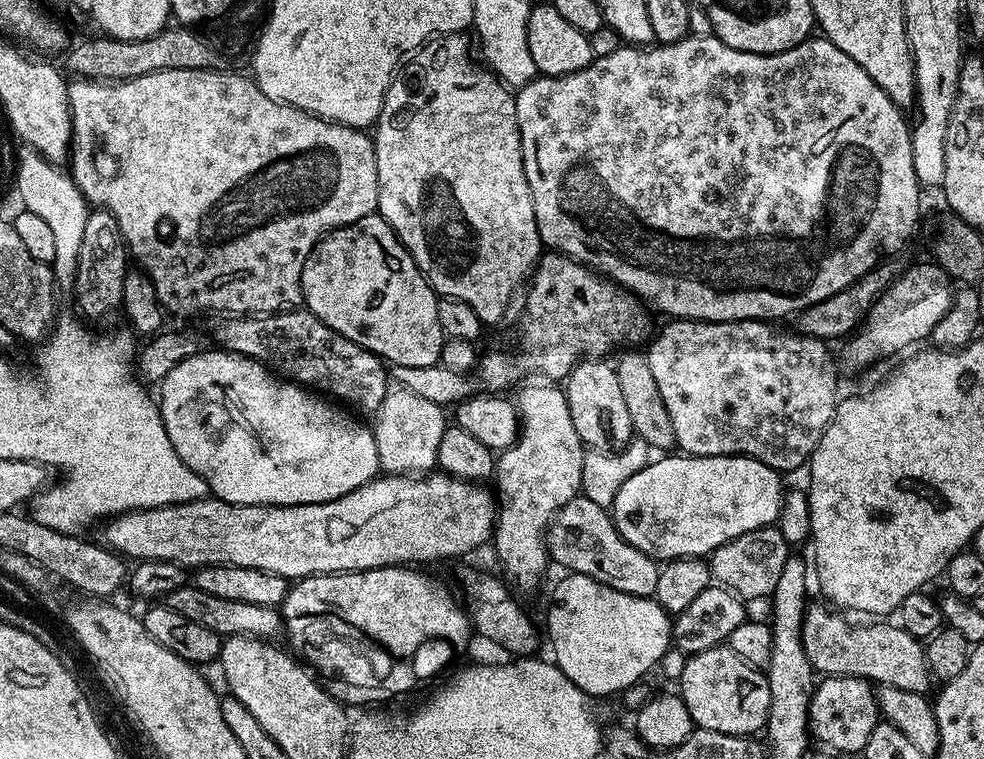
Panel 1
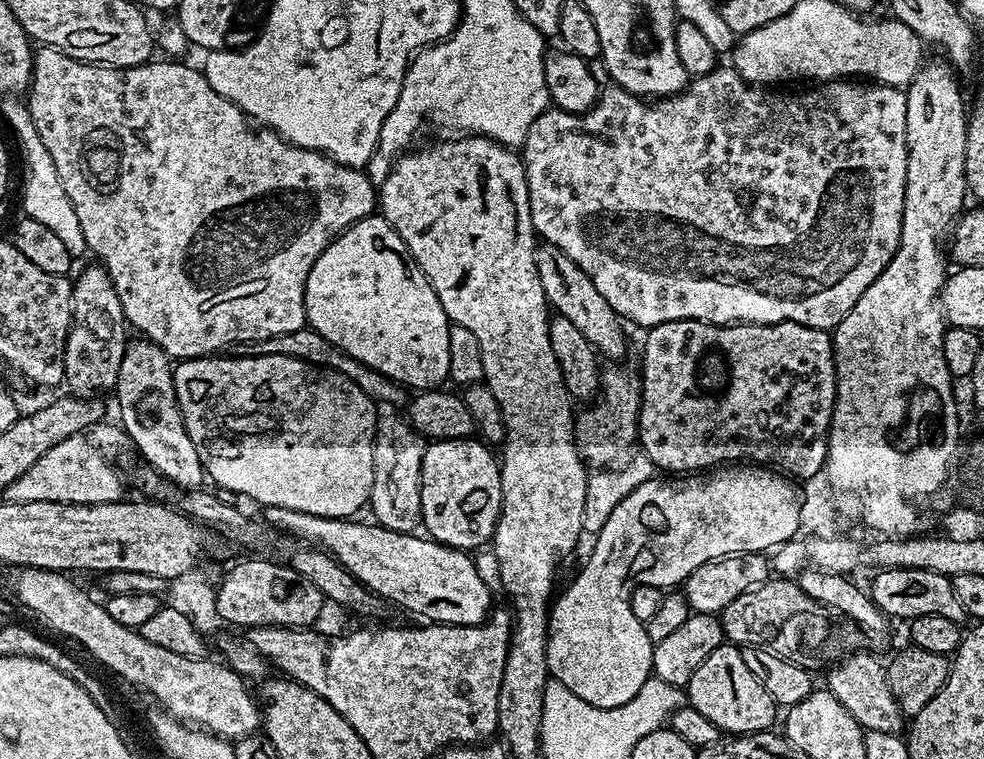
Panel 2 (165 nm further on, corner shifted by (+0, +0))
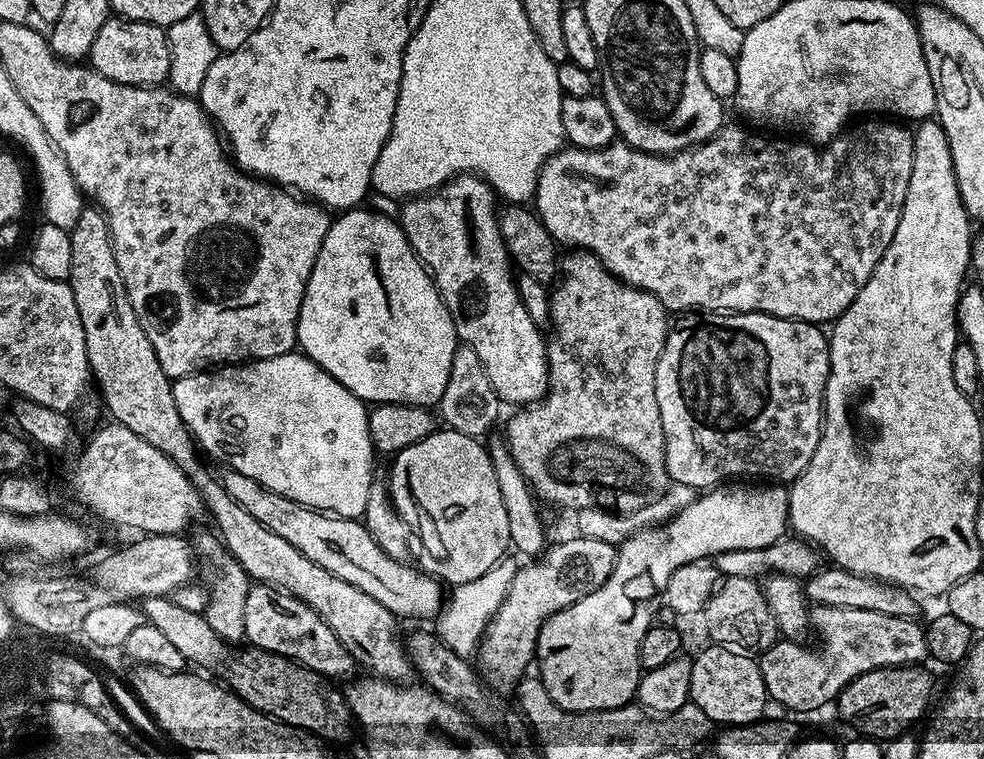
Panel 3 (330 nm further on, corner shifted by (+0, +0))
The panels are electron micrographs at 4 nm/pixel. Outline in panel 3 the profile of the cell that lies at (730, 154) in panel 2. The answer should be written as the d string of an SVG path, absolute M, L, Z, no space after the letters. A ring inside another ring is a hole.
M888 123L892 124L872 124L869 128L845 131L823 146L799 139L767 140L764 136L751 136L744 128L729 126L721 127L715 136L703 144L671 154L639 152L623 142L613 142L594 150L565 146L540 168L534 211L557 245L573 244L573 249L591 252L600 259L606 271L617 276L624 284L654 294L654 298L658 298L669 313L688 312L691 308L709 308L707 311L712 314L765 312L787 320L805 320L808 324L824 326L842 315L850 302L854 302L858 290L866 286L870 274L874 274L874 266L878 266L882 254L886 254L894 238L894 230L898 230L898 222L902 218L902 206L910 186L914 142L912 132L904 129L907 127L903 123Z

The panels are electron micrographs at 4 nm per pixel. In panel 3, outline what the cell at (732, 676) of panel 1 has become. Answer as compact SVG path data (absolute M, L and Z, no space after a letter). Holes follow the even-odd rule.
M719 646L707 647L692 660L691 703L697 704L716 726L752 724L760 720L769 698L759 663L748 654L734 654Z

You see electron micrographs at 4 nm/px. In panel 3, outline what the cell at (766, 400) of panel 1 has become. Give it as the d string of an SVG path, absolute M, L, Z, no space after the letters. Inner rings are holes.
M733 312L731 314L712 314L707 317L709 320L700 320L697 324L692 324L689 328L673 327L669 331L662 354L658 358L656 367L656 397L658 398L658 414L662 418L662 434L664 435L664 461L668 471L669 481L685 484L688 488L700 488L696 490L711 490L721 482L728 482L731 476L740 476L736 478L752 478L748 476L773 476L776 482L791 482L796 477L801 476L804 468L814 458L814 450L820 441L820 429L824 419L824 391L828 381L828 371L830 370L830 358L828 357L828 336L825 329L819 324L808 324L805 320L787 320L781 316L771 316L765 312Z

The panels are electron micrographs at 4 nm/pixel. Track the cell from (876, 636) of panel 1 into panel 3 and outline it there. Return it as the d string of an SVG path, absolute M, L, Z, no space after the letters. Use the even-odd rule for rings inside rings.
M725 576L721 579L716 593L712 595L710 599L708 599L708 605L704 607L702 613L702 619L704 619L704 624L708 627L708 636L713 645L725 648L726 650L730 650L734 654L759 654L761 652L766 651L766 649L773 647L778 639L778 629L776 626L776 619L774 618L774 614L770 612L770 606L766 602L766 598L764 597L763 587L753 577L750 576Z

